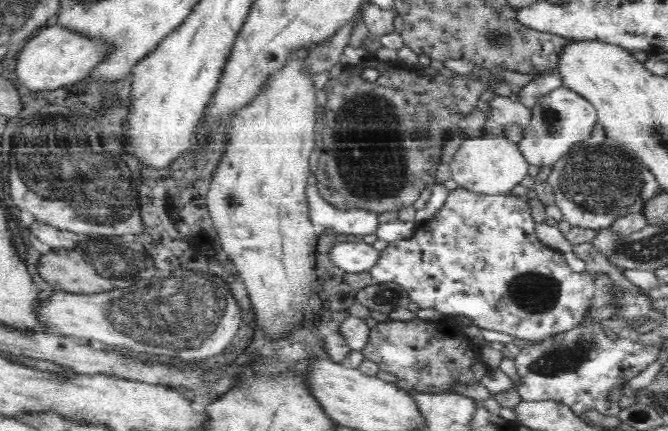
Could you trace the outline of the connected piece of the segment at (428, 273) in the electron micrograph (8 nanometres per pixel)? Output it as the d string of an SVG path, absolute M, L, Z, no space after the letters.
M456 189L451 192L446 205L440 209L440 212L434 216L426 228L415 232L414 239L404 239L396 242L391 242L382 250L382 258L378 262L376 268L370 270L370 274L373 278L374 284L386 284L386 282L395 282L400 286L403 286L404 291L408 292L411 302L417 304L420 309L432 308L437 310L439 314L447 316L448 319L453 316L466 316L470 317L471 322L474 325L478 325L484 330L493 330L501 332L502 334L511 335L530 342L537 342L562 332L573 327L579 318L588 310L591 306L592 299L596 292L596 284L594 284L593 274L590 271L585 270L583 273L573 272L566 258L558 250L550 249L540 243L537 238L537 224L534 222L531 214L532 208L528 202L519 200L511 194L500 195L478 195L463 189Z

